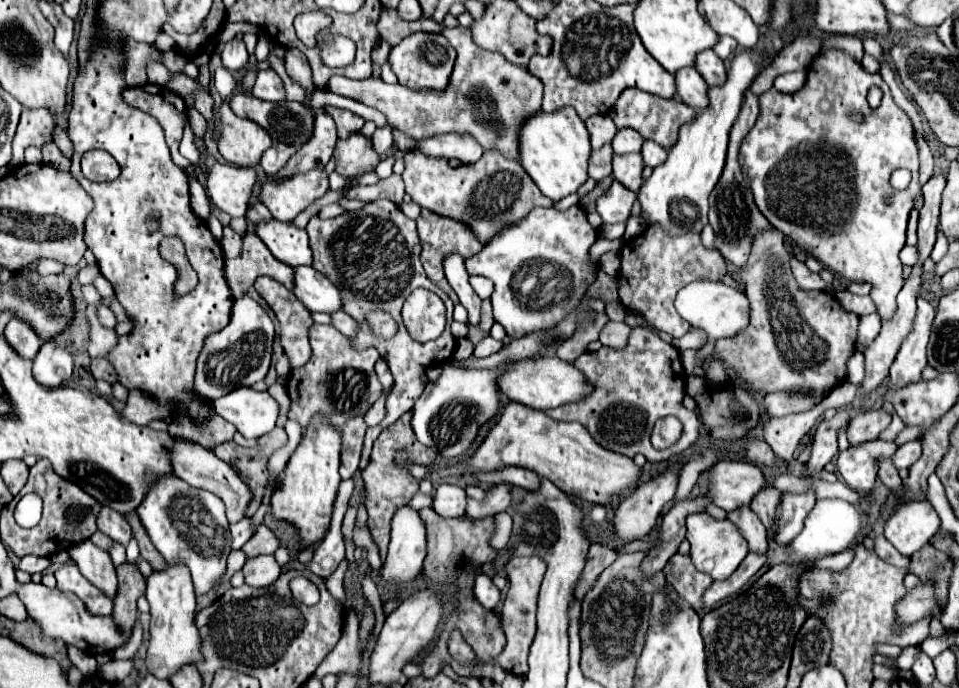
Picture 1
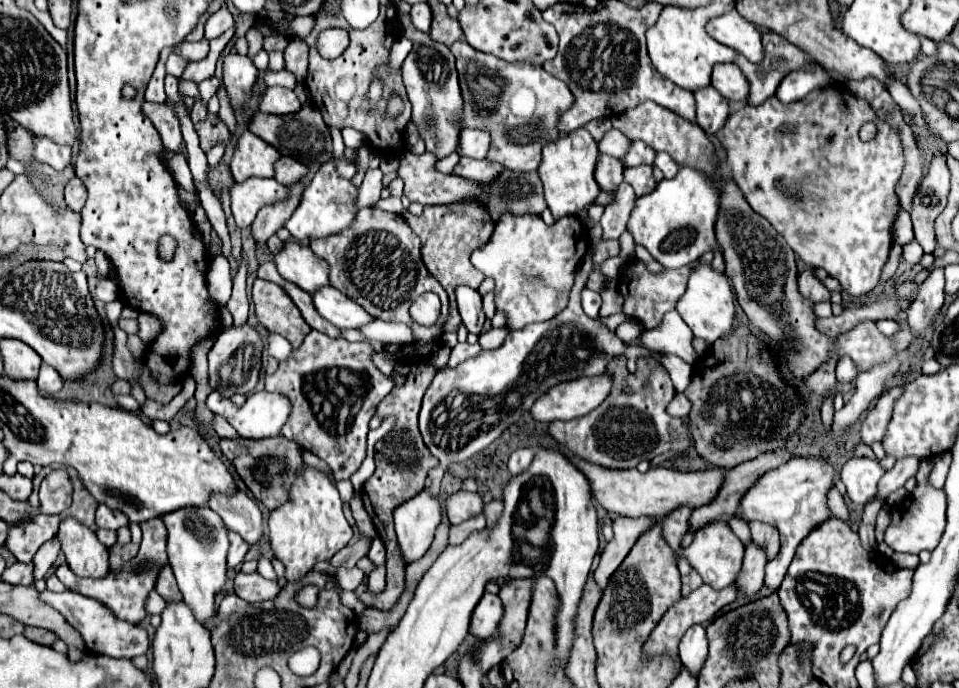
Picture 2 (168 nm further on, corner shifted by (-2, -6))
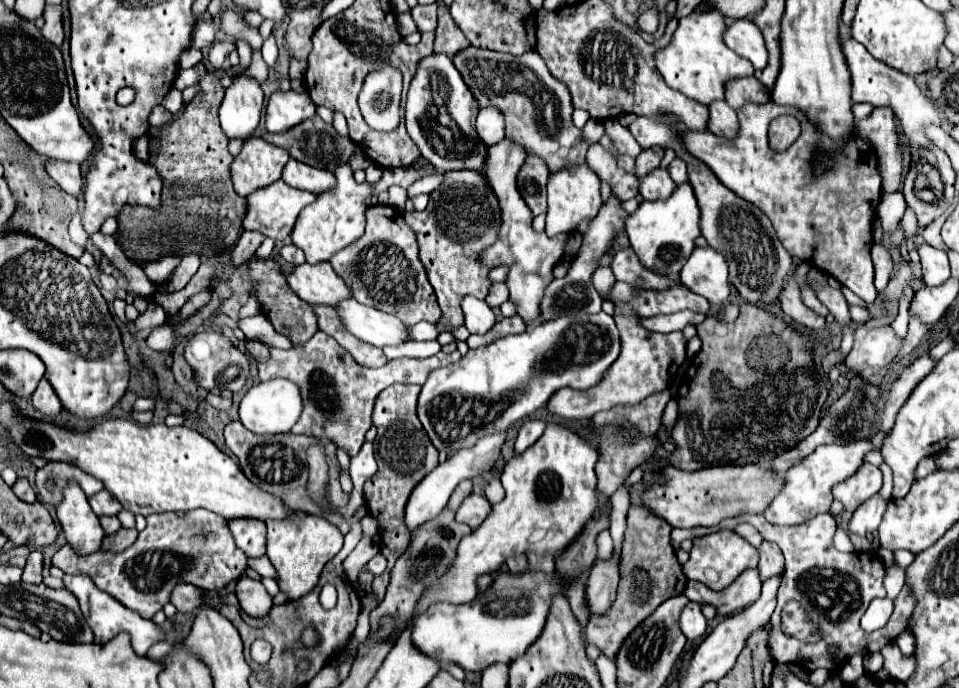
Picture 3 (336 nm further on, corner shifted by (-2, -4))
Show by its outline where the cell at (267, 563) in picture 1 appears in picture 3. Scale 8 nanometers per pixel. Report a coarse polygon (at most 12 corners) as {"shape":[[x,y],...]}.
{"shape":[[241,577],[239,607],[249,617],[265,617],[273,601],[261,581]]}

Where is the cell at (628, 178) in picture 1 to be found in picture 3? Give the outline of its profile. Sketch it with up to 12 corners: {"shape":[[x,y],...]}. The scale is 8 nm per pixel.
{"shape":[[665,169],[641,179],[641,197],[665,199],[677,185]]}

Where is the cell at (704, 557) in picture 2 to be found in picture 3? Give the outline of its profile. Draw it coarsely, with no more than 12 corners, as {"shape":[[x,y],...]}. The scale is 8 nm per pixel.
{"shape":[[735,531],[693,541],[687,579],[713,591],[757,567],[759,553]]}

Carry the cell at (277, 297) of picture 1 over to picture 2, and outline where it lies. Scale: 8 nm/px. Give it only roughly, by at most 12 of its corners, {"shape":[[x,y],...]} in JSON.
{"shape":[[255,281],[261,325],[297,349],[311,331],[291,297]]}

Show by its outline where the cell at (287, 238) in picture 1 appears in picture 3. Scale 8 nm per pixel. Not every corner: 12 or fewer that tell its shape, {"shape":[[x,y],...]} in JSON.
{"shape":[[303,263],[287,283],[309,305],[353,297],[331,263]]}

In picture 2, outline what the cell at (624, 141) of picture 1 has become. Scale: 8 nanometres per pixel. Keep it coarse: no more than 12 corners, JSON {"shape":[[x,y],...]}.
{"shape":[[633,141],[625,159],[625,167],[643,163],[653,165],[655,151],[647,143]]}

